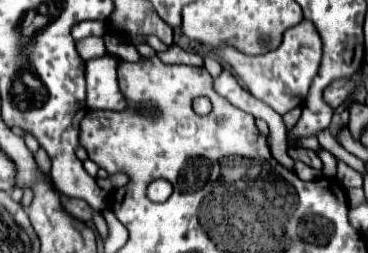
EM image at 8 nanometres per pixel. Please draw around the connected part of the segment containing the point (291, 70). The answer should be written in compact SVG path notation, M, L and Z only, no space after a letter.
M304 19L298 25L290 27L283 35L282 43L278 49L266 55L244 55L236 47L218 47L212 49L214 55L224 61L234 75L242 81L242 85L260 101L270 105L276 113L284 115L294 107L302 107L306 103L312 79L320 69L322 59L322 39L312 21Z

